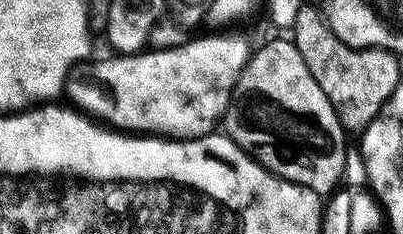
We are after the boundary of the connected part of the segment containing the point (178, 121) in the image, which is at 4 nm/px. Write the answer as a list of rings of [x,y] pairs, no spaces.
[[[234,35],[193,39],[179,47],[146,49],[132,55],[118,53],[113,56],[115,59],[95,58],[93,61],[75,65],[70,68],[70,74],[66,77],[65,98],[70,98],[69,102],[79,112],[122,133],[141,133],[146,137],[169,137],[179,141],[200,139],[203,135],[211,134],[217,128],[214,126],[217,123],[219,126],[220,120],[226,114],[230,90],[234,88],[238,74],[245,69],[252,47]]]

